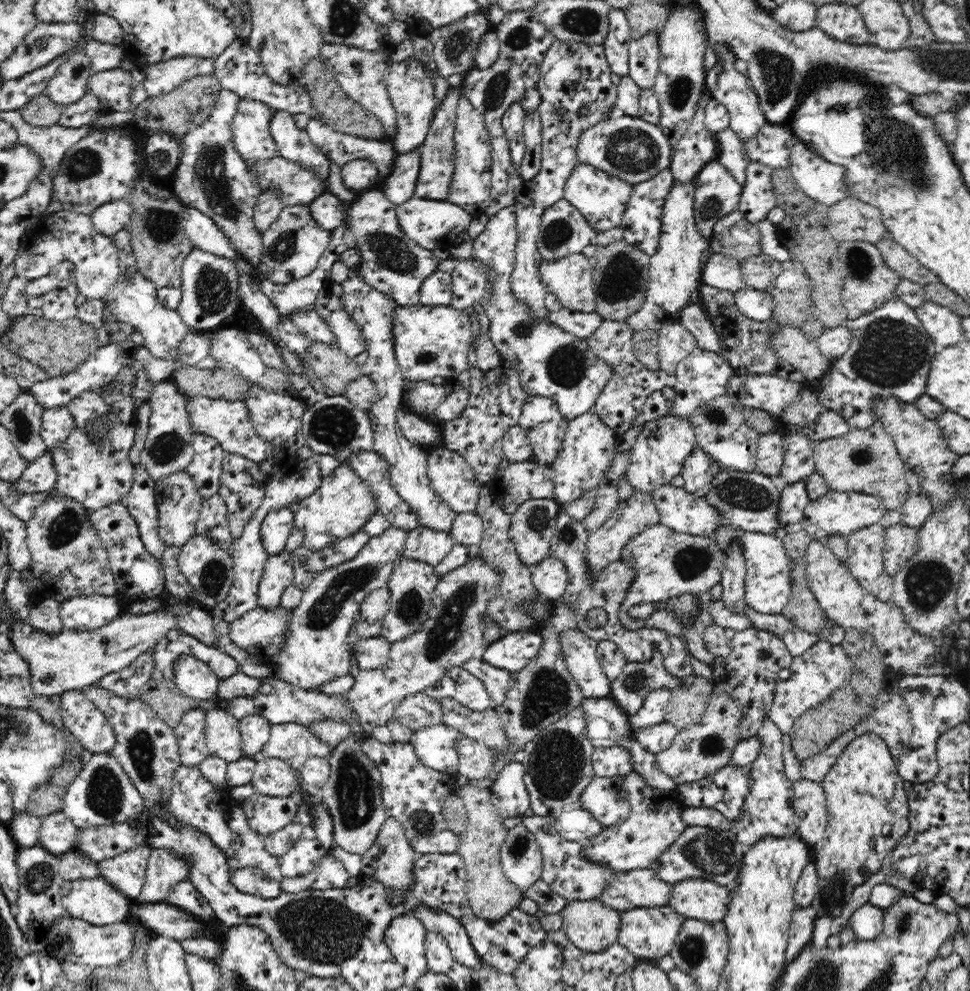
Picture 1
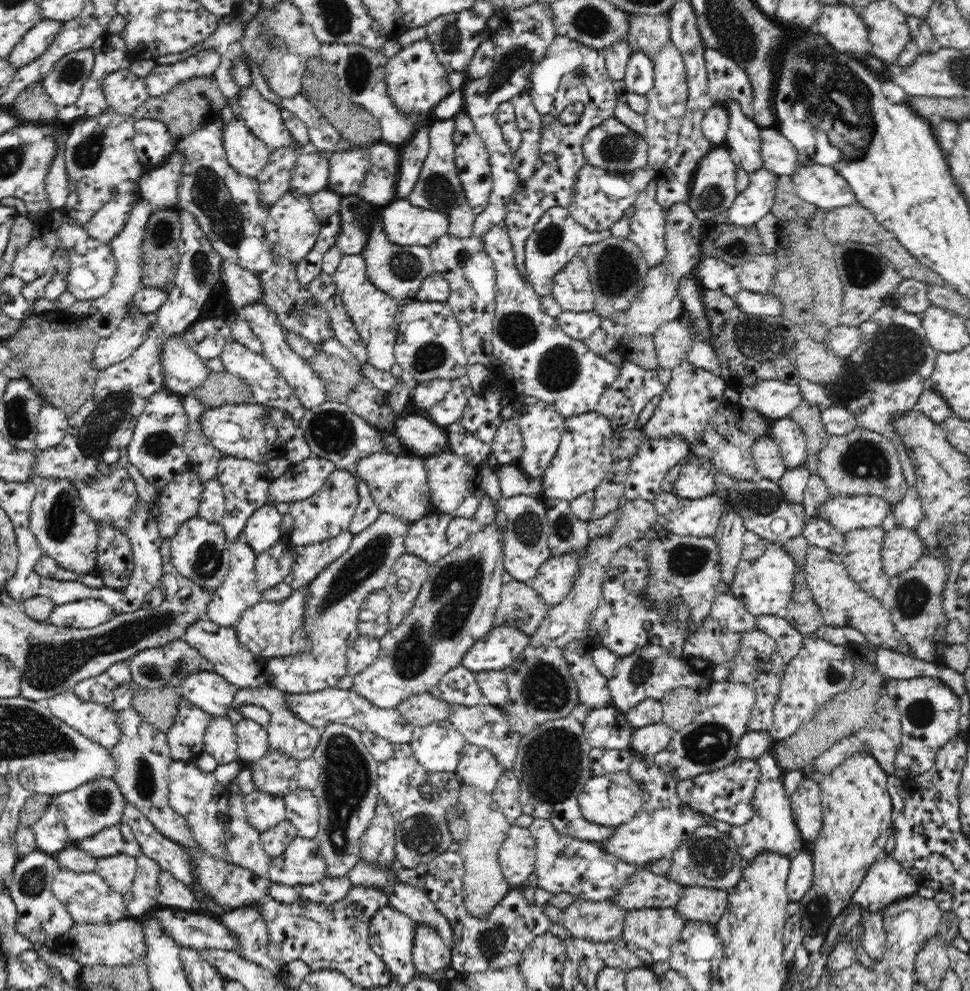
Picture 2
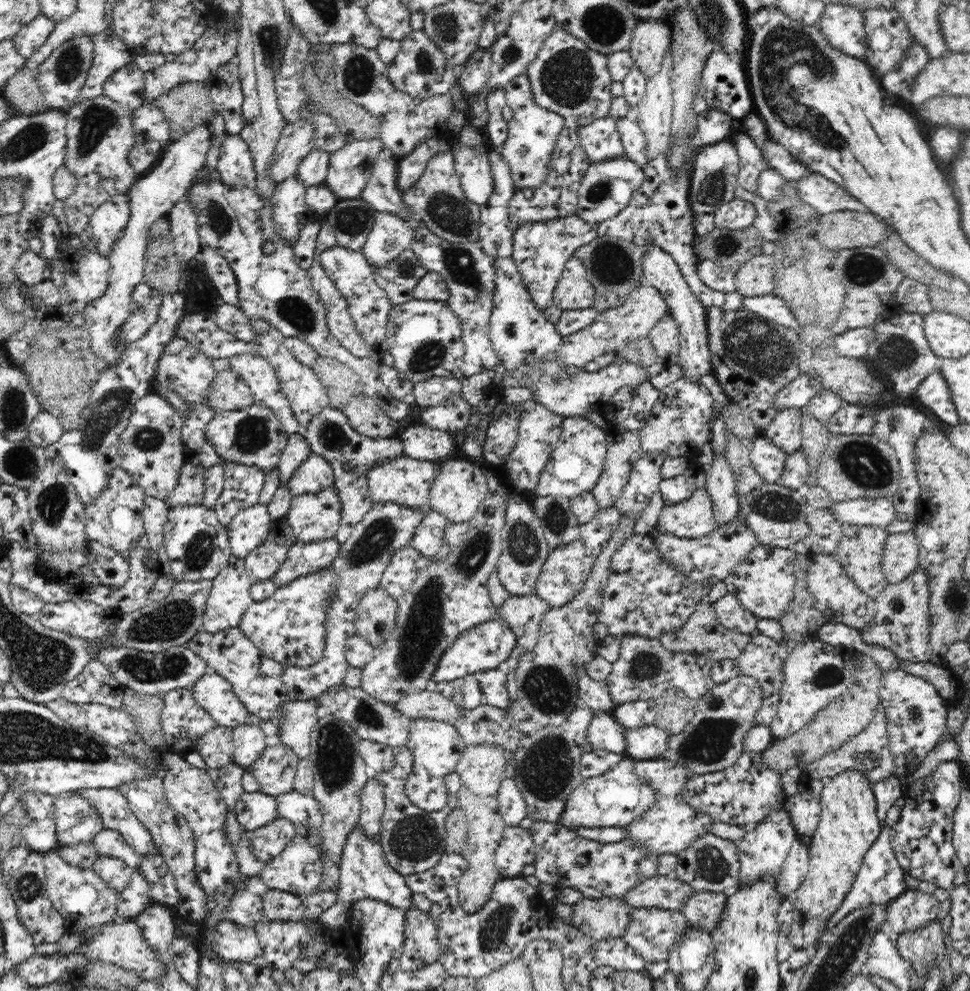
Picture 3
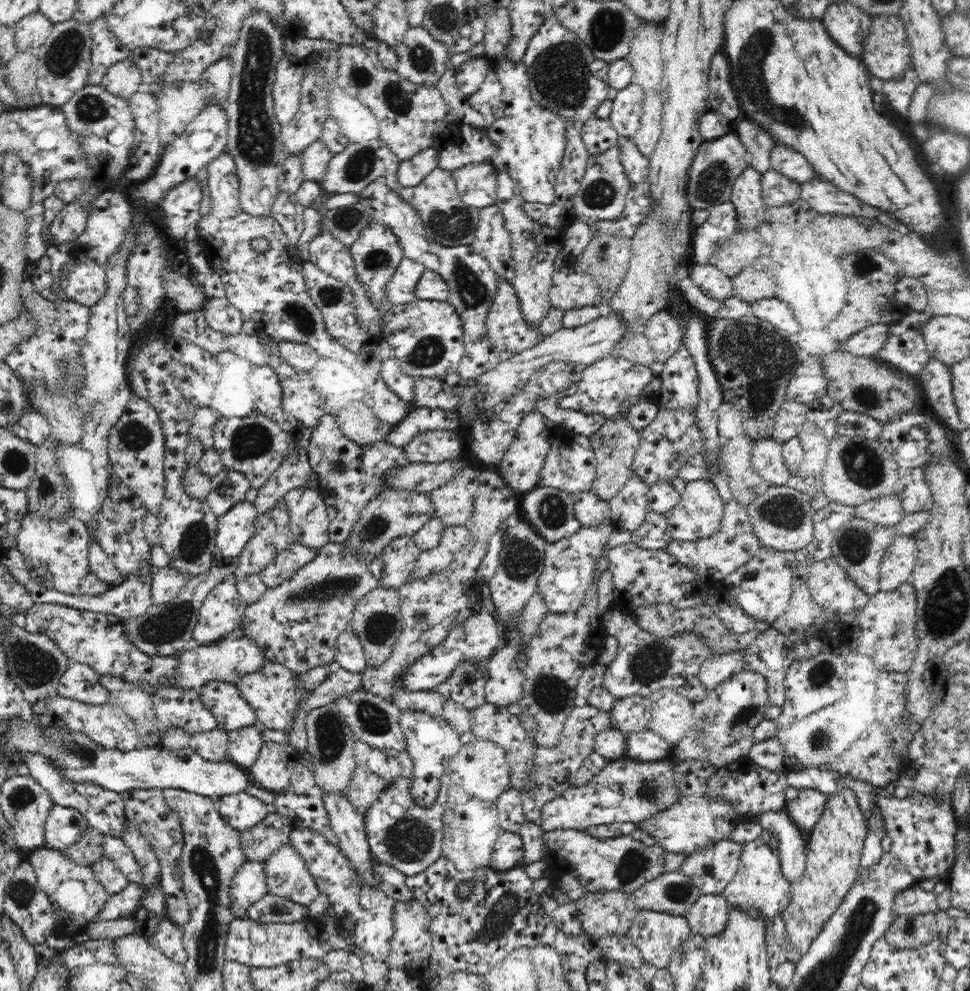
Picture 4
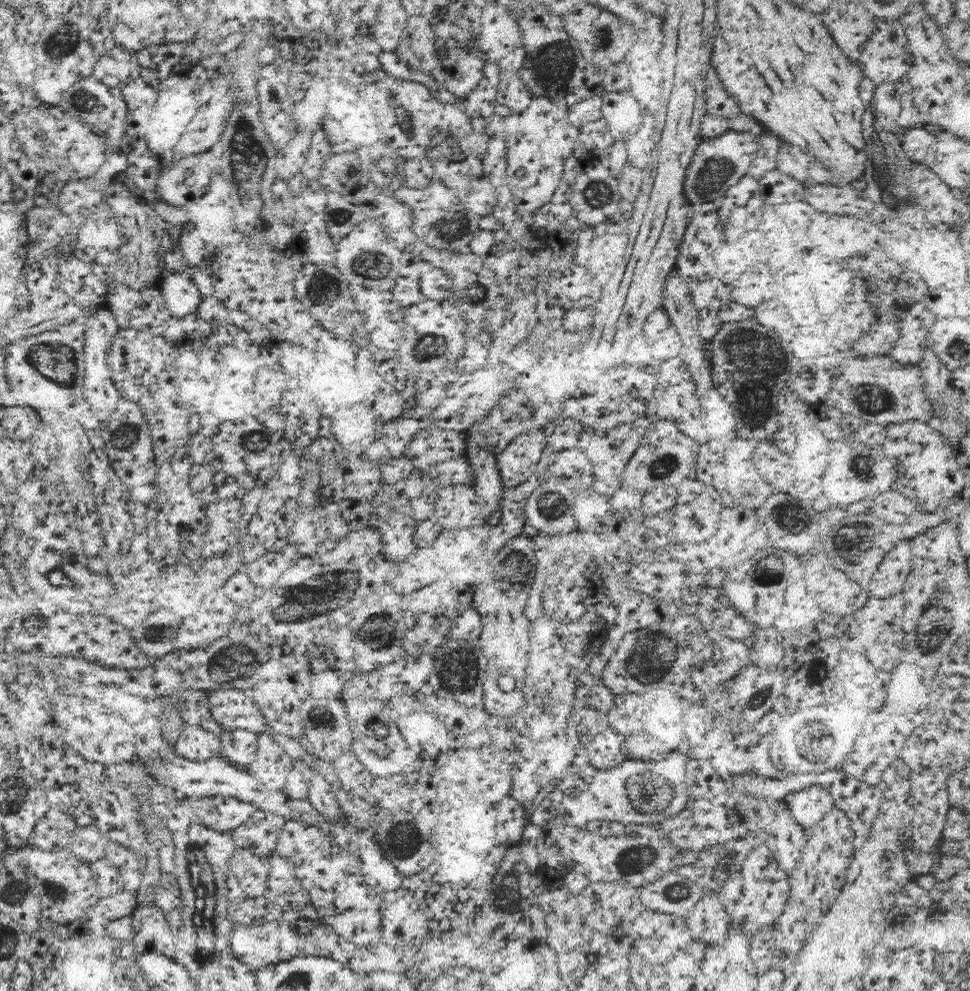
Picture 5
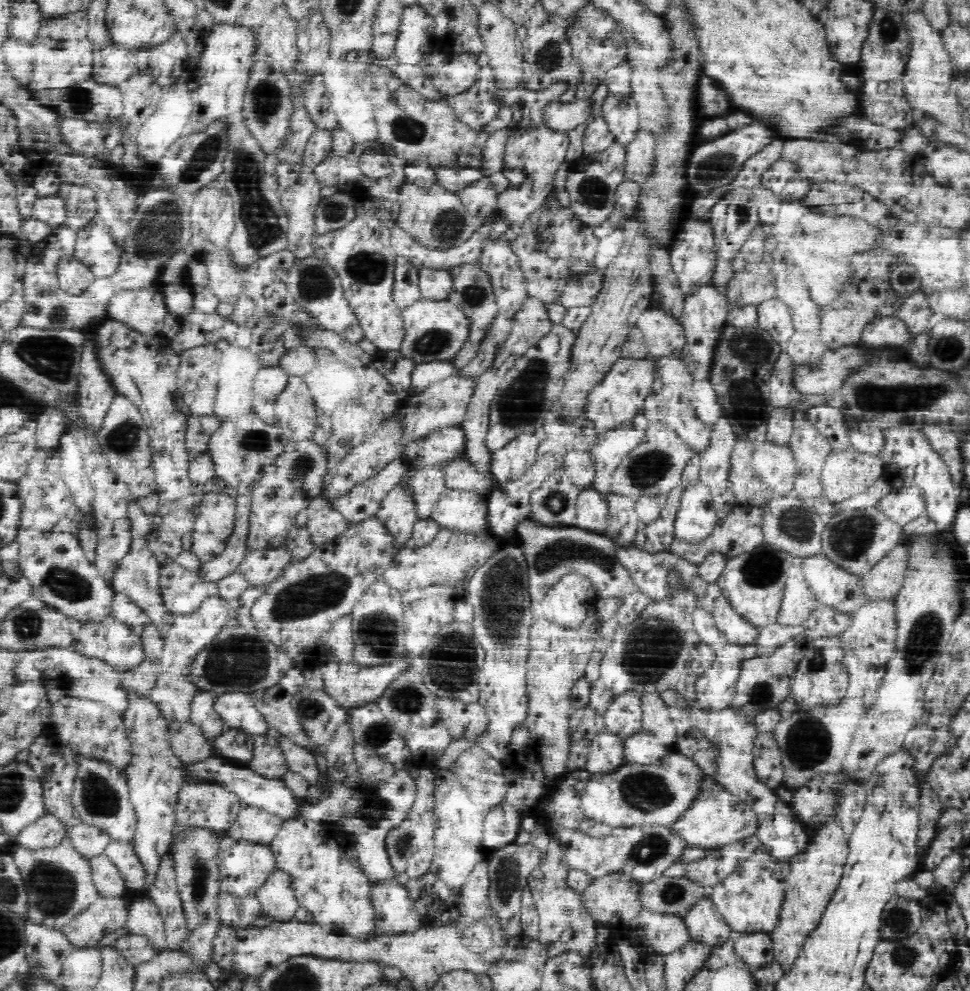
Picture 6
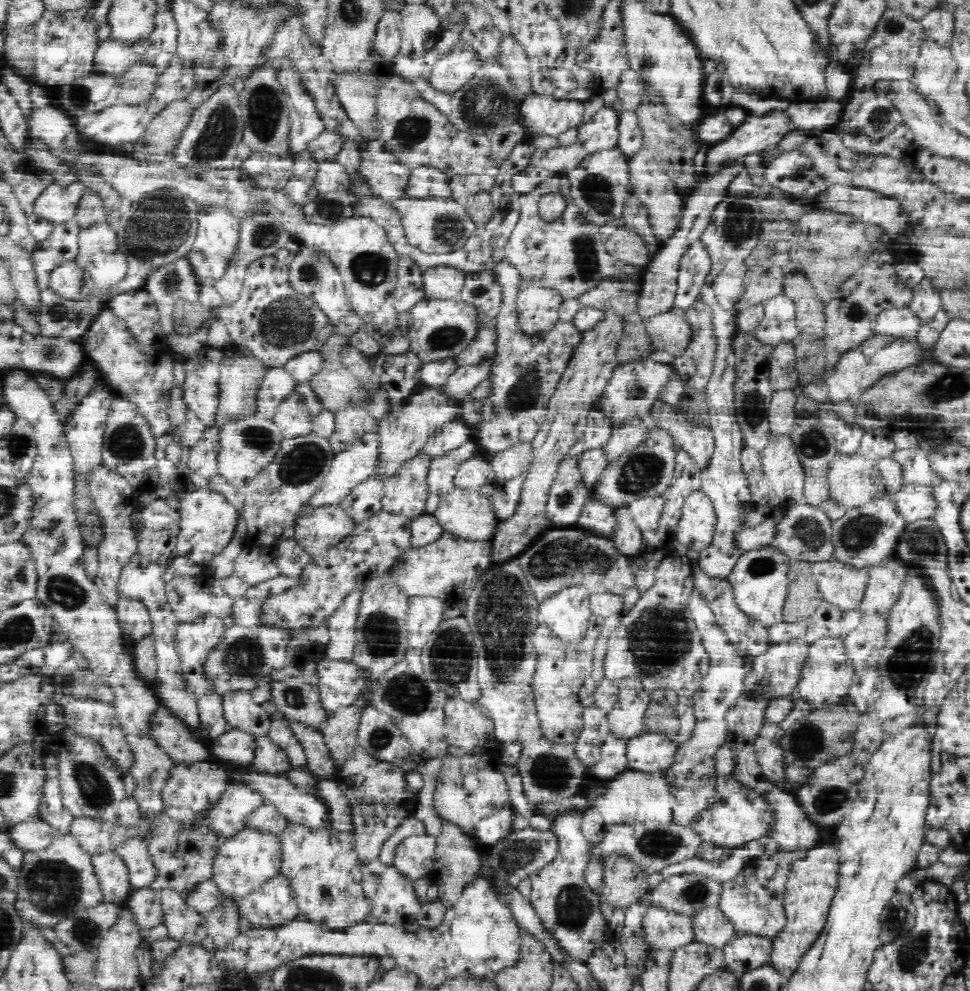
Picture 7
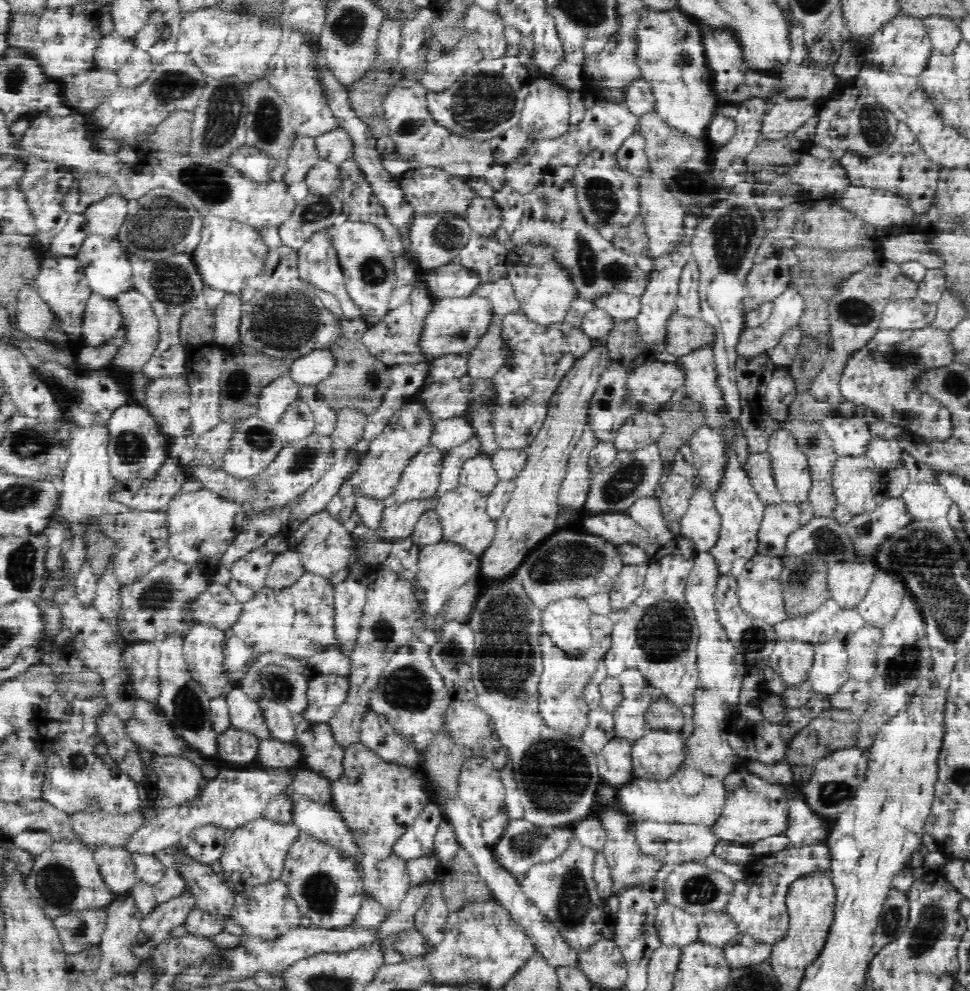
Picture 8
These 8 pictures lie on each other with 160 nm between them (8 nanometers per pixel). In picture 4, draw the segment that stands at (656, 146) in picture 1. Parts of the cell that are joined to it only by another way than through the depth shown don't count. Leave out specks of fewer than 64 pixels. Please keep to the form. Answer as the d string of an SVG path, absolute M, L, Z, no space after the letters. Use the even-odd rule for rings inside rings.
M590 117L582 126L581 137L587 151L592 154L604 152L608 148L617 146L621 141L616 129L608 119Z

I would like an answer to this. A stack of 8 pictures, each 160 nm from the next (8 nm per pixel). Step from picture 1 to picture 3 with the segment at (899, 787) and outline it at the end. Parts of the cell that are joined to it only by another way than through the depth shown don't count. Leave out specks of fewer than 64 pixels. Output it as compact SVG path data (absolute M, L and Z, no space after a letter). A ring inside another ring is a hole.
M848 769L836 777L826 780L821 791L821 814L818 828L814 830L809 846L809 870L808 876L798 888L788 895L792 903L793 920L790 928L790 943L795 949L806 949L816 945L821 937L826 934L828 922L838 912L843 900L852 888L854 880L862 866L863 859L870 846L878 839L880 834L880 822L876 815L876 800L869 782L862 772Z

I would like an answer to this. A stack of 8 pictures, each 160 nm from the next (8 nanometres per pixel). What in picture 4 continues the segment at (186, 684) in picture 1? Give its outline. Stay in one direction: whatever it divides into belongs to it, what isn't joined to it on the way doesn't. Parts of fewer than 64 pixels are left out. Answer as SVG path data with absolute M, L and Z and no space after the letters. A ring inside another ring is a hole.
M210 681L198 691L203 705L216 717L221 730L229 732L259 725L255 710L242 698L236 685Z

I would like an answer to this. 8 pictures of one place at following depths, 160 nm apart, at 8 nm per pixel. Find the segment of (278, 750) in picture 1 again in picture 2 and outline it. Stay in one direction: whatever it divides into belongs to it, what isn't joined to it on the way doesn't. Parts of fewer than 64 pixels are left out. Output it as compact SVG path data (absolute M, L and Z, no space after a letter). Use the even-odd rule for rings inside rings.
M254 687L253 689L236 689L233 700L234 707L240 708L246 704L256 704L264 707L270 714L270 720L267 730L269 748L285 752L292 758L296 758L300 764L310 762L314 752L314 746L317 744L319 734L316 727L303 722L301 718L295 716L287 703L287 695L277 687Z

